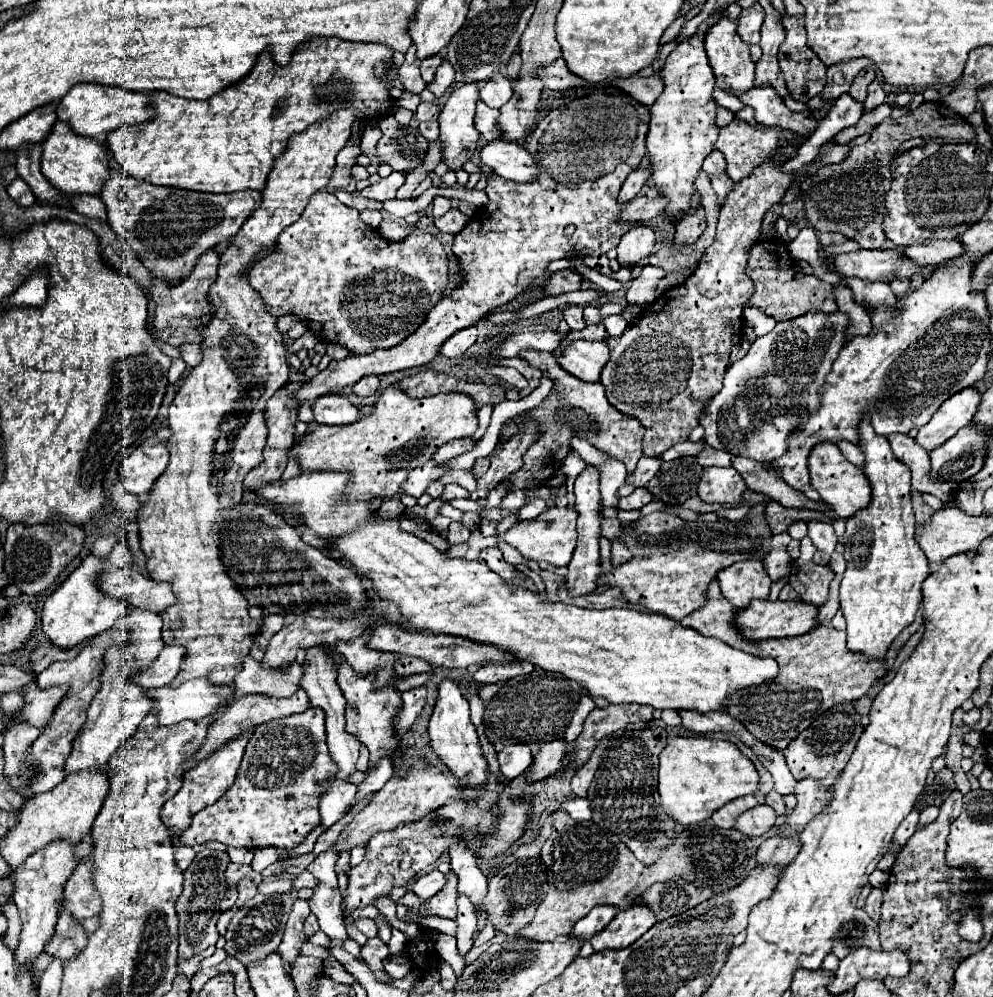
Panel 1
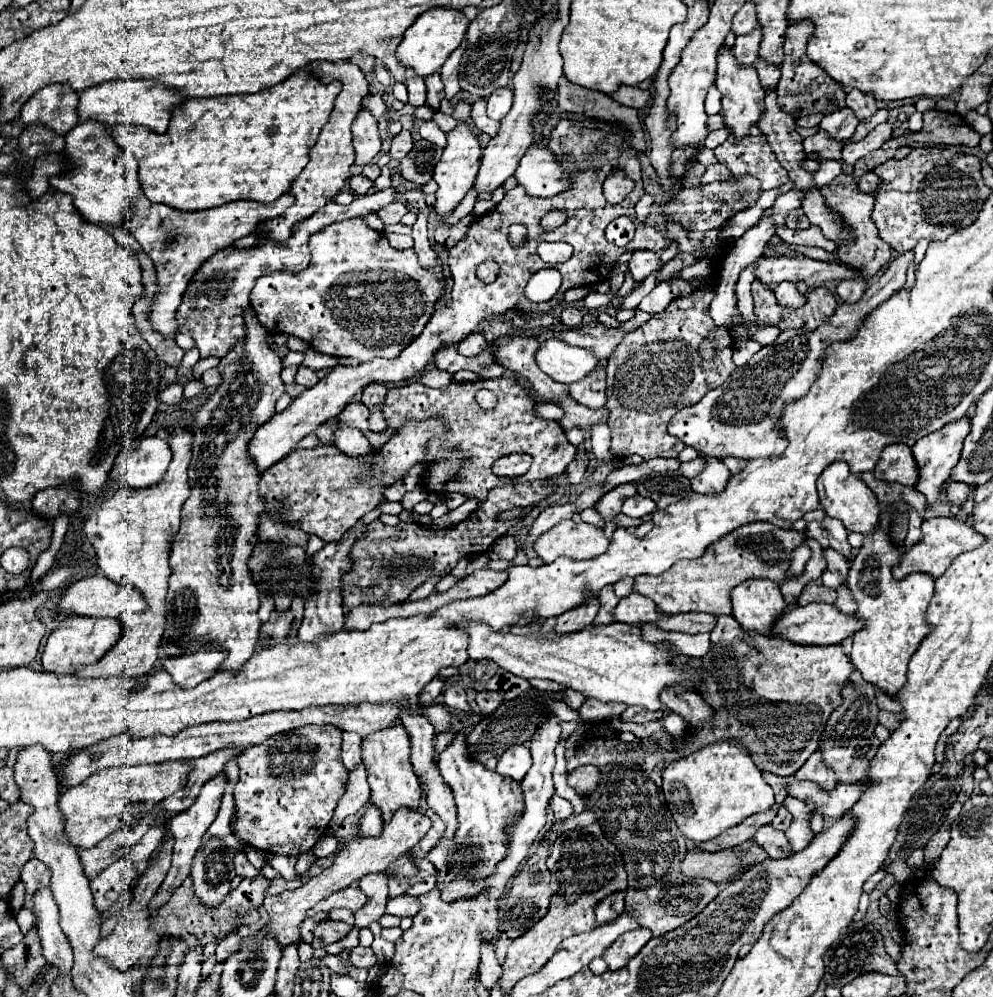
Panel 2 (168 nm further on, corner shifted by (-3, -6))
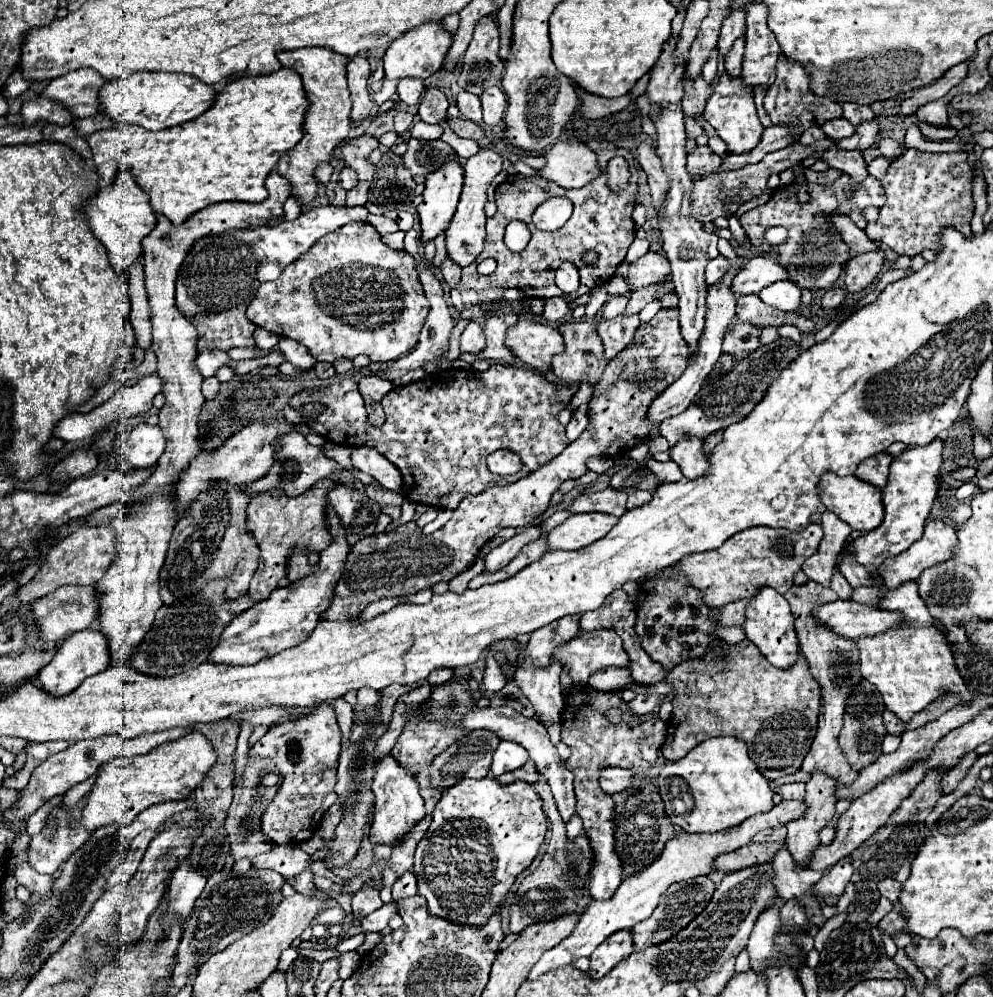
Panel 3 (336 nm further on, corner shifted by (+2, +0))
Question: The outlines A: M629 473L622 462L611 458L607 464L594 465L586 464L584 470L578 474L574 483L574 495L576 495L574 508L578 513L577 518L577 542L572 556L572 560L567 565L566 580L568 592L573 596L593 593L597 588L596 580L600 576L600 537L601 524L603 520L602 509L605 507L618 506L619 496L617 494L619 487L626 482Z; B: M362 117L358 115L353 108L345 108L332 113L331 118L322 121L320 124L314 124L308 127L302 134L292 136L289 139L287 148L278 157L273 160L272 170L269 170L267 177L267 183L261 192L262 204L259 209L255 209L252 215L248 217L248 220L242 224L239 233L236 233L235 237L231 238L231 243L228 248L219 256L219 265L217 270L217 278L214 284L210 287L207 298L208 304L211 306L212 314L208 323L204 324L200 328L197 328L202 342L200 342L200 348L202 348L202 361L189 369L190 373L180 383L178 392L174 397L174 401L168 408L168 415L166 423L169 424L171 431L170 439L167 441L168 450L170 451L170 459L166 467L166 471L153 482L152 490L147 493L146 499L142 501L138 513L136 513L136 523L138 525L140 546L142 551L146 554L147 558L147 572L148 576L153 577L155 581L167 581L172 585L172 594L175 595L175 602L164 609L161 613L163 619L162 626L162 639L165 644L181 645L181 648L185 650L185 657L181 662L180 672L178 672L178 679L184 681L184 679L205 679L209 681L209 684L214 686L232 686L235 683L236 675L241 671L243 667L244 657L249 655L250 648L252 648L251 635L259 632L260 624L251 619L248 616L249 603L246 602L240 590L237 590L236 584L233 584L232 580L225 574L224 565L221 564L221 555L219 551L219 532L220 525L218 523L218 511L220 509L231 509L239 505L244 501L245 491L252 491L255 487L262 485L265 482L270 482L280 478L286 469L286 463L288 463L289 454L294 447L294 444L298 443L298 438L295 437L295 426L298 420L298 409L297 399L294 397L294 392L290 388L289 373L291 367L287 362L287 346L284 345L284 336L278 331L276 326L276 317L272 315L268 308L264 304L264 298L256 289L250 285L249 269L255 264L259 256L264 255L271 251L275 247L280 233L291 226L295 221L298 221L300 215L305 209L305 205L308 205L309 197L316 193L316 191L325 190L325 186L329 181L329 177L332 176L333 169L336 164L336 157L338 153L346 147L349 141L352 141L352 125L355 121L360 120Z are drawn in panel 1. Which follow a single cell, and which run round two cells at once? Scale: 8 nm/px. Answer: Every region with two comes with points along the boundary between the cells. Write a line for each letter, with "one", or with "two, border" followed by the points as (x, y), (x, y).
A: two, border (598, 466), (600, 502), (603, 505)
B: two, border (289, 385), (284, 384), (265, 403), (266, 440), (260, 461), (243, 479), (245, 490)

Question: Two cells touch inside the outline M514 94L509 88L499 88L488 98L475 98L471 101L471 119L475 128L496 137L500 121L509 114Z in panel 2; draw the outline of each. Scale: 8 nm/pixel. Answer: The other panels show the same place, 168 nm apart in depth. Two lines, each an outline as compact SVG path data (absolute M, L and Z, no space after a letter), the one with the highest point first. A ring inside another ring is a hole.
M499 88L486 98L486 112L489 118L500 122L509 114L514 94L509 88Z
M475 98L471 101L471 119L475 128L483 133L496 137L499 132L500 122L489 118L486 112L486 98Z

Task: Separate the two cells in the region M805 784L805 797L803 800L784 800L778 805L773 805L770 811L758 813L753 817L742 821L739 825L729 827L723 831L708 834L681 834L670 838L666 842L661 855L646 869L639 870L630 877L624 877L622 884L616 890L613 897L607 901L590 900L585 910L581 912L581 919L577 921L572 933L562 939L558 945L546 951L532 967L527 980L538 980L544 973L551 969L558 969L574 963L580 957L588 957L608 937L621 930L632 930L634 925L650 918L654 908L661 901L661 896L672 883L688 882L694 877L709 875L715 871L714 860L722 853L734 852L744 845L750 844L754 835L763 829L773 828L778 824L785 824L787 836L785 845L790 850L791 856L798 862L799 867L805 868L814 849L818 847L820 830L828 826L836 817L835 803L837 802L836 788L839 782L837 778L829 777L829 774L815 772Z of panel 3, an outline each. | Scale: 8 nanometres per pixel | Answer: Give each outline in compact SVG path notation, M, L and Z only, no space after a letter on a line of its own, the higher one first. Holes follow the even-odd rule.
M815 772L811 779L805 784L805 812L798 817L798 820L790 820L785 823L787 836L785 845L790 850L791 856L798 862L799 867L805 868L814 849L818 847L820 830L828 826L836 817L835 803L837 802L836 788L839 782L837 778L829 777L829 774Z
M784 800L778 805L773 805L770 811L758 813L753 817L742 821L739 825L729 827L723 831L716 831L708 834L681 834L670 838L666 842L661 855L651 864L647 864L646 869L639 870L630 877L624 877L622 884L616 890L613 897L607 901L590 900L585 910L581 912L581 919L577 921L572 933L562 939L558 945L546 951L542 957L532 967L527 980L538 980L544 973L549 973L551 969L558 969L574 963L580 957L588 957L608 937L613 936L621 930L632 930L634 925L650 918L654 908L661 901L661 896L666 892L672 883L688 882L694 877L709 875L715 871L714 860L722 853L734 852L744 845L750 844L754 835L763 829L773 828L778 824L788 823L790 820L798 820L805 812L804 800Z

